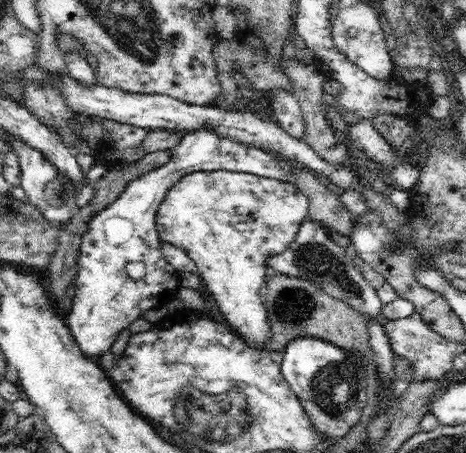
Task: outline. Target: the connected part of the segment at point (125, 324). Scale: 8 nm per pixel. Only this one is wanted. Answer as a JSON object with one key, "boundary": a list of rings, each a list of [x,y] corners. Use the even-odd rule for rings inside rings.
{"boundary":[[[207,129],[182,133],[182,137],[171,149],[168,163],[142,174],[131,181],[125,190],[108,207],[99,211],[88,223],[88,231],[82,235],[76,282],[76,296],[66,323],[76,338],[84,356],[102,356],[111,347],[116,336],[126,330],[150,309],[166,307],[170,300],[177,298],[181,289],[179,271],[164,258],[159,233],[156,232],[156,211],[164,201],[172,185],[184,175],[194,171],[239,171],[278,179],[294,181],[291,161],[278,160],[270,152],[250,145],[246,147],[233,139],[220,137]],[[128,263],[142,263],[144,277],[132,279],[126,271]]]}

